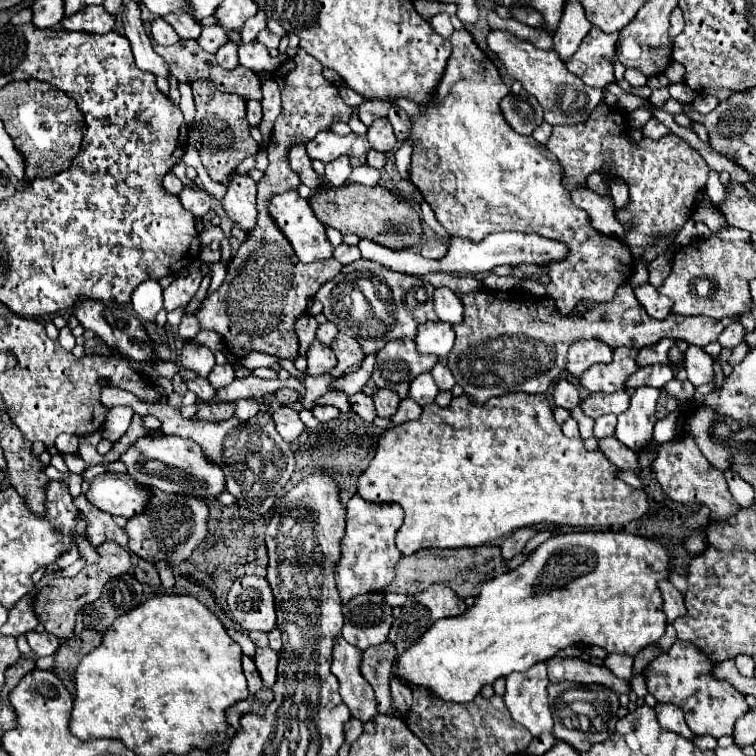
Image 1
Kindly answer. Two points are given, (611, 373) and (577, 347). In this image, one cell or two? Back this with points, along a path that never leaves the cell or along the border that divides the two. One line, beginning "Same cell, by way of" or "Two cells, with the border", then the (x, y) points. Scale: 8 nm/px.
Two cells, with the border (579, 379), (594, 364), (611, 364), (611, 361), (613, 361), (613, 351)

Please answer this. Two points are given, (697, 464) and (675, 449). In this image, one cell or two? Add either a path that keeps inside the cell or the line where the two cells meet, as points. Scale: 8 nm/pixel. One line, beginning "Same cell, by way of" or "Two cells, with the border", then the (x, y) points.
Same cell, by way of (686, 452)

